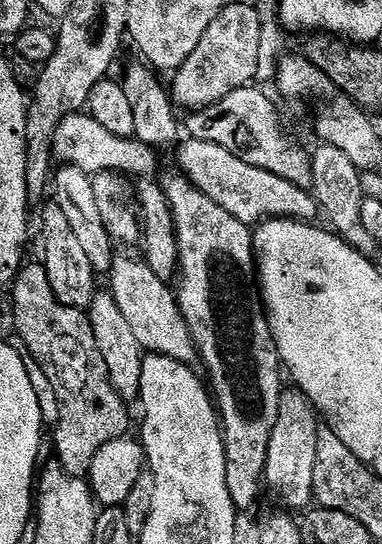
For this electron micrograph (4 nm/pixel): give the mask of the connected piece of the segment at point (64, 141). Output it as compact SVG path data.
M81 111L62 119L54 133L52 156L61 166L72 166L89 175L123 173L132 179L144 179L156 169L157 150L131 137L118 137L106 131L98 119Z

